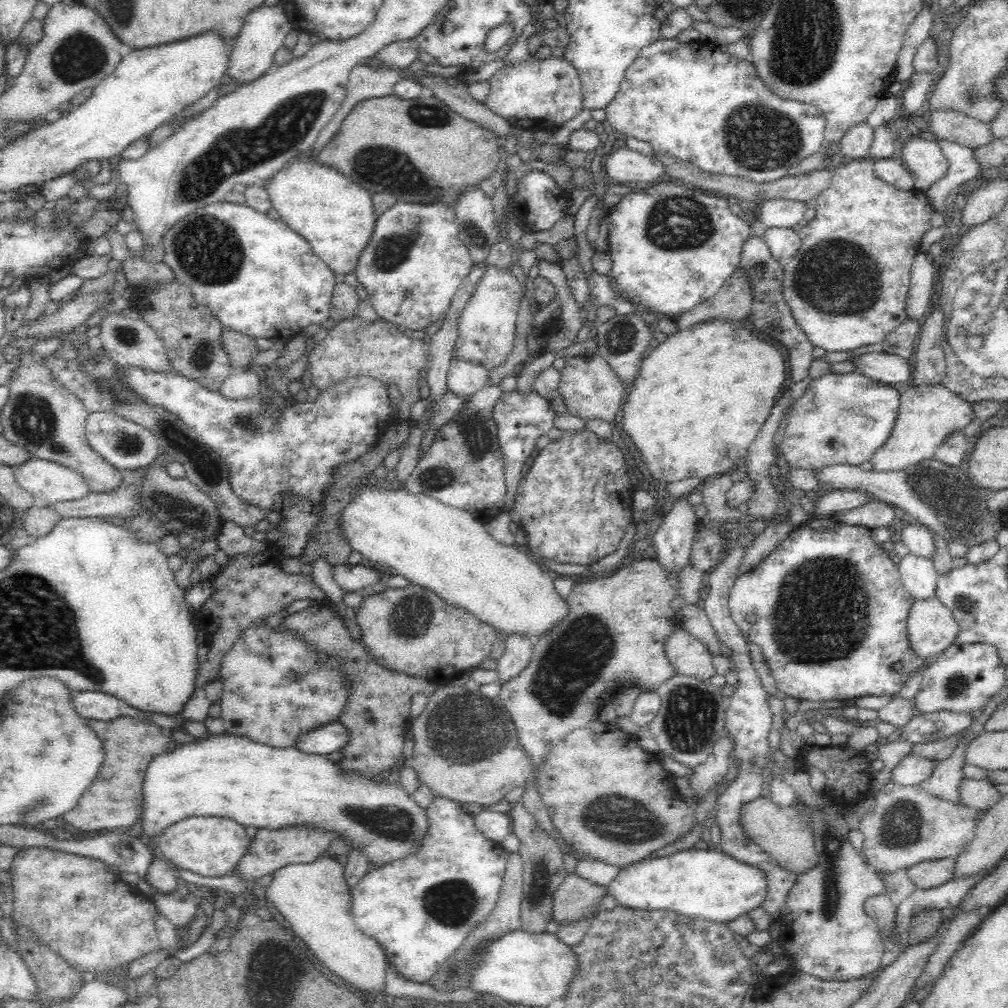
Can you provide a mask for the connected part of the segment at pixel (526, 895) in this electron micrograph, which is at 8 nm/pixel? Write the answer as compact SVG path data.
M519 800L514 803L508 815L512 818L513 826L511 832L519 840L519 850L521 859L523 860L523 882L522 882L522 901L520 908L520 919L522 926L520 928L532 933L544 933L546 922L552 919L552 898L553 892L557 886L561 885L567 871L562 863L562 849L560 845L548 835L544 833L544 829L540 829L536 817L524 807Z

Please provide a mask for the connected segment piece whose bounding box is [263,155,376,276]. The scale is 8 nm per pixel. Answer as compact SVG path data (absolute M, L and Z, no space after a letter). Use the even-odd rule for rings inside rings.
M299 155L276 175L270 182L263 185L270 196L272 208L280 215L279 220L296 231L308 241L312 250L338 275L348 275L356 270L358 255L368 244L375 225L374 205L372 205L372 193L362 188L356 182L351 182L344 174L334 168L320 164L317 160L306 155Z

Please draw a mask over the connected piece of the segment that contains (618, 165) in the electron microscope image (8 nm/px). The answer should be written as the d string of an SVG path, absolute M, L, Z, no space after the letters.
M618 144L615 152L607 154L603 163L608 173L607 181L613 184L642 185L647 183L660 183L666 178L664 173L664 163L658 161L653 156L644 156L640 152L634 152L627 147Z

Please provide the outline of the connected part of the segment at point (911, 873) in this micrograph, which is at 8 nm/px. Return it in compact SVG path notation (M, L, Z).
M942 858L917 862L908 867L906 872L908 878L916 884L918 889L928 889L950 881L955 873L953 872L954 867L954 858Z

